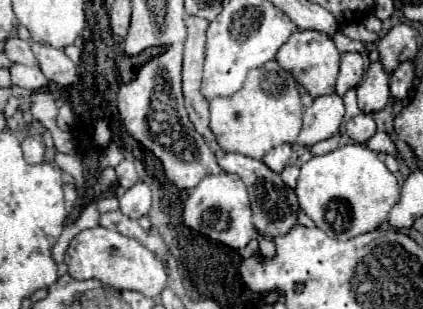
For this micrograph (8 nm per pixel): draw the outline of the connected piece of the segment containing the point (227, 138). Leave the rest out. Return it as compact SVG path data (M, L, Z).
M270 60L252 70L236 94L228 98L214 98L210 102L210 128L224 152L236 152L260 160L274 146L296 142L302 128L302 112L304 108L292 74L276 60Z

